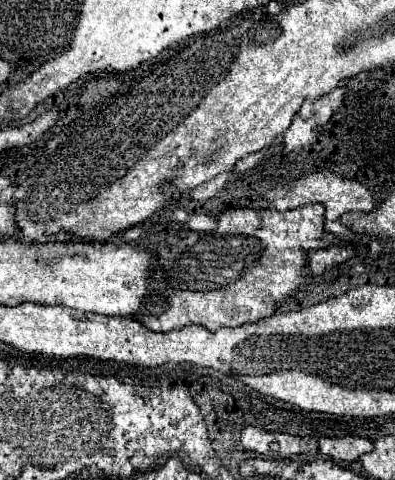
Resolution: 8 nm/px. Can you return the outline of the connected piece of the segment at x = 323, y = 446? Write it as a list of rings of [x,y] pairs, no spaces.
[[[344,436],[344,438],[318,438],[318,452],[332,458],[332,460],[346,460],[354,462],[362,454],[374,448],[372,440],[358,438],[358,436]]]

